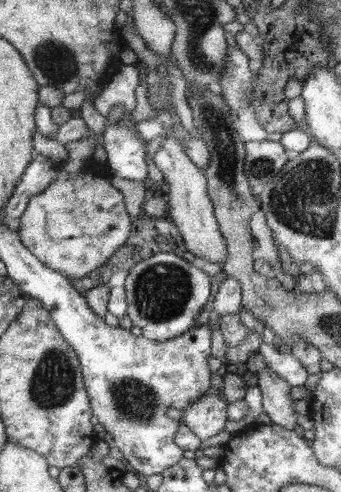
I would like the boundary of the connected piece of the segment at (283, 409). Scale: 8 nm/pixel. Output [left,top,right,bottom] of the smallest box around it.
[246,352,300,431]

